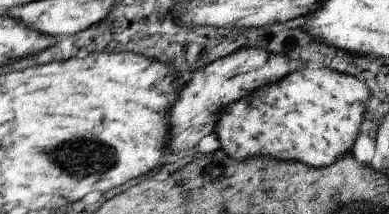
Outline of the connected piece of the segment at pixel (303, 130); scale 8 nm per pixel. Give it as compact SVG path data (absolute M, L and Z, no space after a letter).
M312 65L294 66L286 77L276 83L260 87L251 96L226 106L218 120L216 136L221 152L235 160L249 157L273 157L283 161L295 161L308 167L323 168L337 162L343 155L351 153L358 140L359 128L369 100L369 87L355 75L340 73L327 67Z

